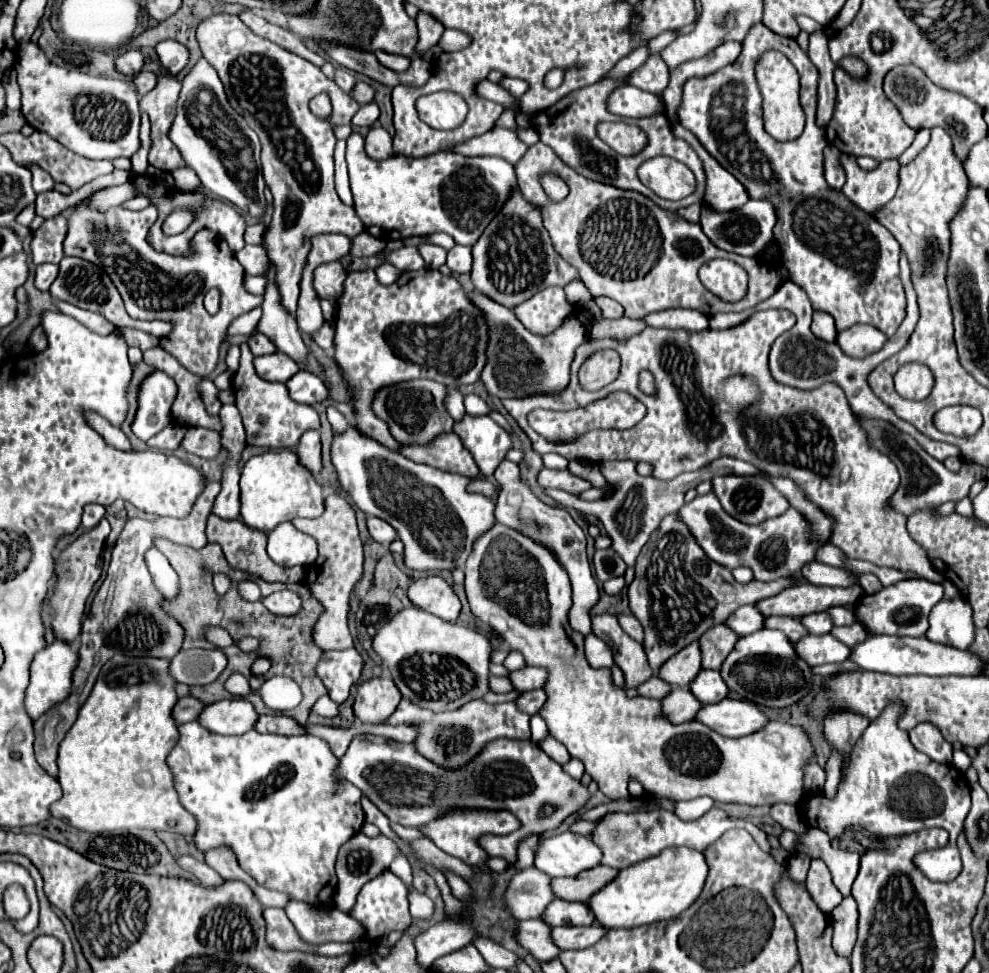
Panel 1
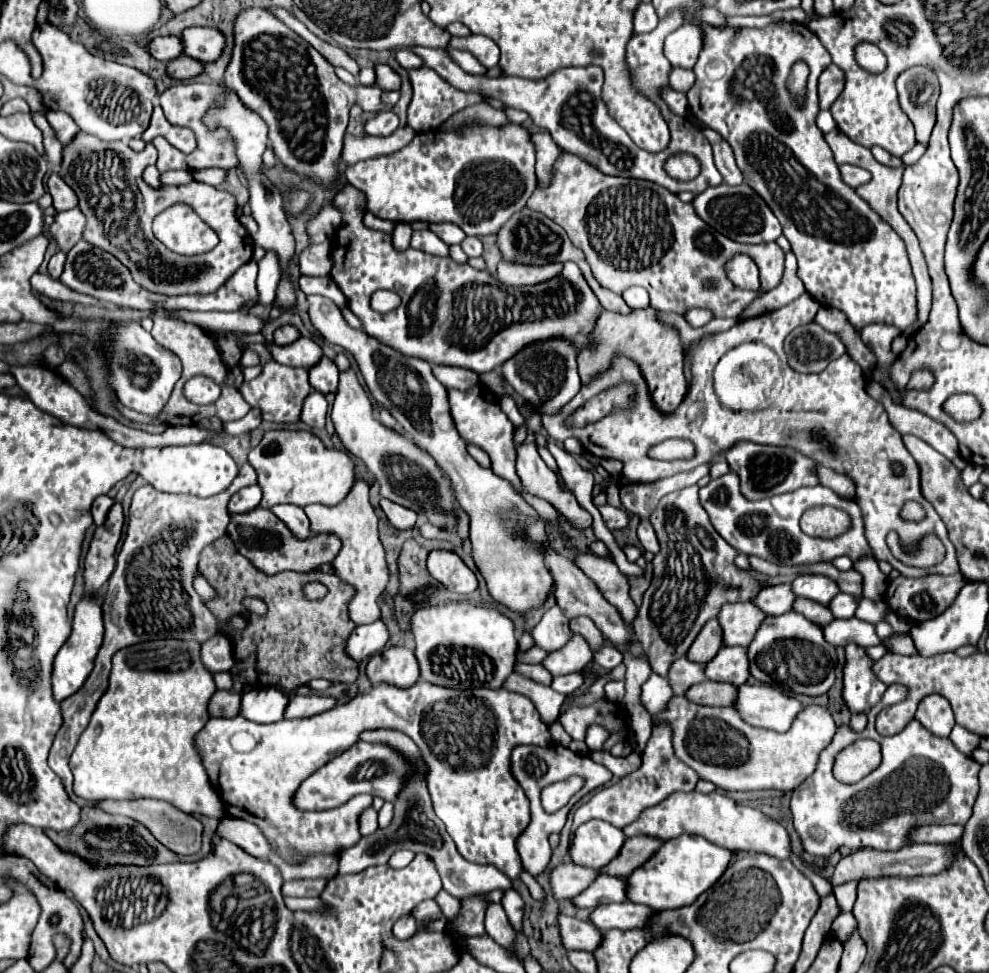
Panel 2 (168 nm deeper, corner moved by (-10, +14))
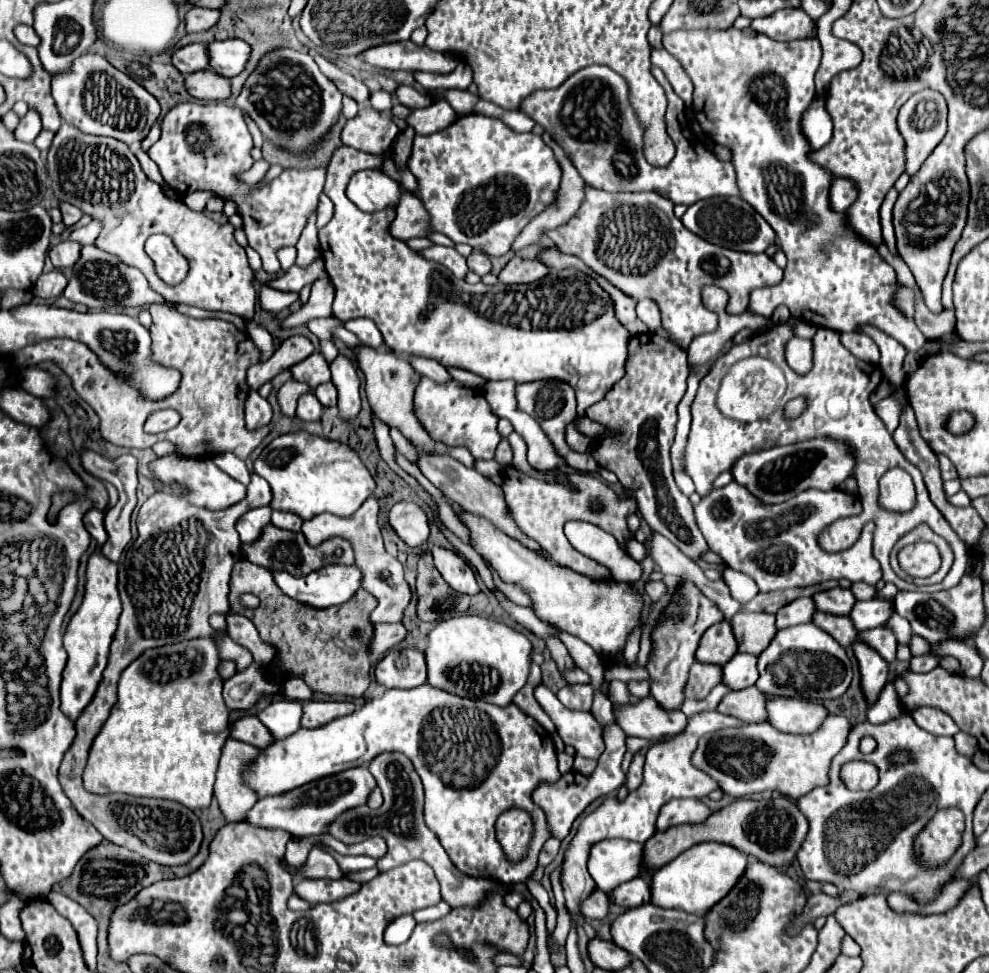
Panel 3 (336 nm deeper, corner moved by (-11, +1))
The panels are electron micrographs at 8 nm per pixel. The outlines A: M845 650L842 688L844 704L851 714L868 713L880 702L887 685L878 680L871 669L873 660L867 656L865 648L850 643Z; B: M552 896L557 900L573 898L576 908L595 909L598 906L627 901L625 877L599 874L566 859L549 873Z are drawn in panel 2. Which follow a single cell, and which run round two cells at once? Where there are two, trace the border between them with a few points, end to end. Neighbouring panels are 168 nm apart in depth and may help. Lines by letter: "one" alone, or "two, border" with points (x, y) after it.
A: one
B: two, border (599, 874), (586, 887), (573, 898)

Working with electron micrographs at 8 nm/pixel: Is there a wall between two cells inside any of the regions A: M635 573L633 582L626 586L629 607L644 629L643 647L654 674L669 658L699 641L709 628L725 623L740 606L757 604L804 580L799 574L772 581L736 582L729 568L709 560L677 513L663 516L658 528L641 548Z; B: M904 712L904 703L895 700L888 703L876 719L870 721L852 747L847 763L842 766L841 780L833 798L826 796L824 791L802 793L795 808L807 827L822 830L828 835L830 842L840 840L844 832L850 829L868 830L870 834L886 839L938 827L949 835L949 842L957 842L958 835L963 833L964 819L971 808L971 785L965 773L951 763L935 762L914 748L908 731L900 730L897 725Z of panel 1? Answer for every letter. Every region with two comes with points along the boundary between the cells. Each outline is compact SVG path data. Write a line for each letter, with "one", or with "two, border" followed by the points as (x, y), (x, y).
A: one
B: one

